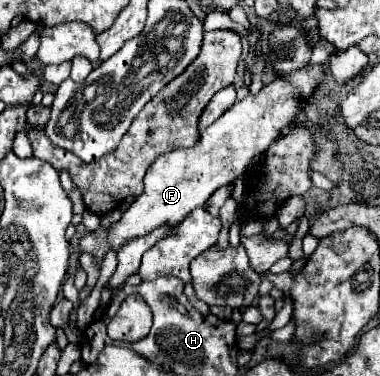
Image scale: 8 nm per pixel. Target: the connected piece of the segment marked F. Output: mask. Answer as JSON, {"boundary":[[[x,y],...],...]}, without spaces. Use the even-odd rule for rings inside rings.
{"boundary":[[[316,64],[288,76],[278,76],[274,82],[266,84],[258,96],[248,94],[246,98],[238,100],[230,110],[226,110],[214,124],[210,124],[200,134],[196,146],[162,154],[146,172],[146,188],[136,198],[136,202],[128,206],[128,210],[118,222],[110,224],[108,228],[100,226],[98,230],[84,234],[78,242],[80,252],[88,252],[96,264],[102,264],[108,252],[118,252],[126,242],[146,236],[156,228],[176,226],[194,208],[204,206],[212,192],[240,178],[246,172],[250,160],[256,154],[264,152],[280,136],[280,132],[290,126],[294,112],[298,110],[298,102],[312,94],[316,84],[322,80],[322,74],[322,64]]]}

